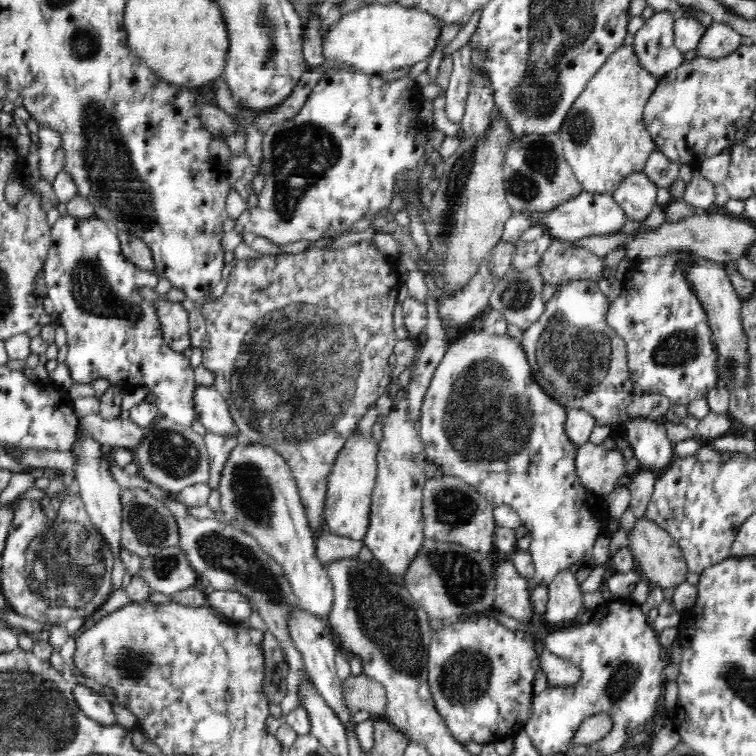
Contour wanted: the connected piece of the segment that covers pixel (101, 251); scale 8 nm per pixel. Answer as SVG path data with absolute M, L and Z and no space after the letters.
M70 214L61 215L51 226L51 246L43 270L47 296L52 300L67 334L66 362L73 382L92 385L94 380L105 378L110 385L118 387L146 386L150 393L156 394L155 405L161 417L190 427L197 418L194 391L198 384L194 369L183 353L172 350L164 342L156 309L140 293L144 287L154 289L160 276L138 268L122 255L116 226L96 216L80 219Z

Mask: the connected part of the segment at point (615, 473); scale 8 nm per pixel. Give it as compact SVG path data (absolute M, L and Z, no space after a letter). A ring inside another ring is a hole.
M592 442L577 448L574 465L584 489L602 498L614 493L620 478L627 475L627 462L621 450L604 450L602 445Z

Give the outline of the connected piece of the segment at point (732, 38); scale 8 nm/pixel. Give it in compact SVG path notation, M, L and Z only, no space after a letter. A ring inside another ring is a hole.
M714 21L714 23L707 28L698 47L695 48L696 54L704 58L721 57L740 47L741 39L742 36L736 33L730 25Z

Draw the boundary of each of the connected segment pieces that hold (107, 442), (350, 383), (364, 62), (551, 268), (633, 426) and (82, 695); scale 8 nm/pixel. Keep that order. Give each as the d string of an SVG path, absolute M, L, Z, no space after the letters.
M89 414L80 419L80 426L93 440L112 450L123 448L133 451L143 438L143 428L130 418L106 420L99 414Z
M362 240L360 244L354 244L342 250L328 250L328 252L322 252L322 250L324 248L308 249L308 252L302 251L297 254L262 256L256 262L235 259L232 262L234 268L231 269L227 278L227 287L222 296L216 300L206 300L200 307L207 324L207 333L200 346L203 352L201 362L214 375L213 385L216 390L219 390L220 394L227 399L232 418L235 419L235 425L239 427L238 442L243 445L256 443L272 448L280 454L281 458L284 458L297 482L299 496L314 538L318 538L327 528L327 520L324 519L324 512L327 509L327 480L337 455L345 446L349 435L356 430L357 422L367 412L367 408L389 390L392 366L388 364L388 357L393 353L397 341L392 316L394 316L394 306L397 304L396 294L402 286L398 275L392 274L390 260L384 254L380 254L368 240Z
M369 4L355 12L342 15L341 20L328 27L328 32L322 38L321 56L324 60L338 60L350 64L360 73L384 75L393 70L400 70L404 66L414 66L422 60L429 60L434 48L438 44L443 26L428 13L421 13L418 9L408 9L393 4Z
M553 241L538 263L538 269L540 269L540 275L542 275L544 284L557 285L564 285L565 283L581 279L598 283L602 280L602 270L604 268L603 258L584 248L574 247L571 242L566 241Z
M632 420L626 427L628 427L626 438L644 470L657 474L667 471L672 460L675 460L675 452L664 423Z
M78 685L73 689L73 694L77 706L80 710L91 718L92 721L98 722L100 725L117 725L115 712L111 702L106 697L95 692L94 689Z

